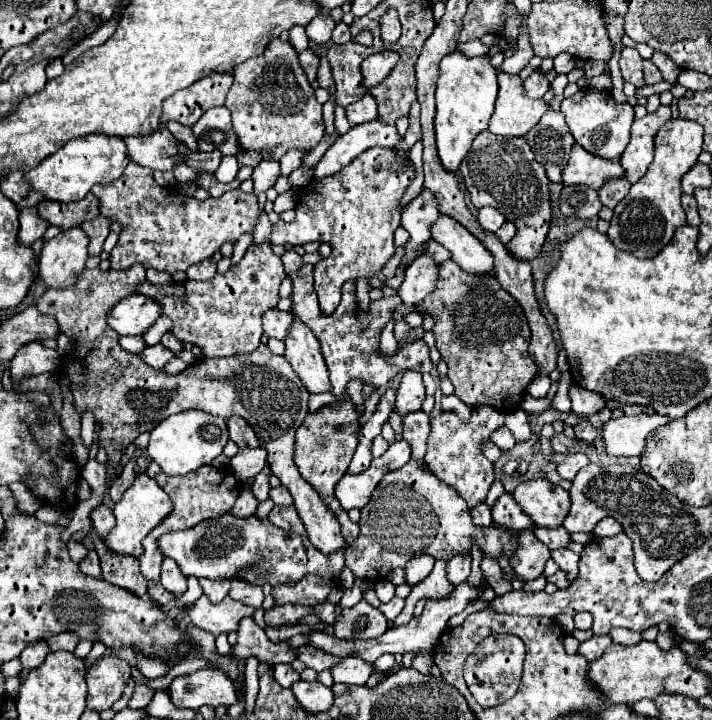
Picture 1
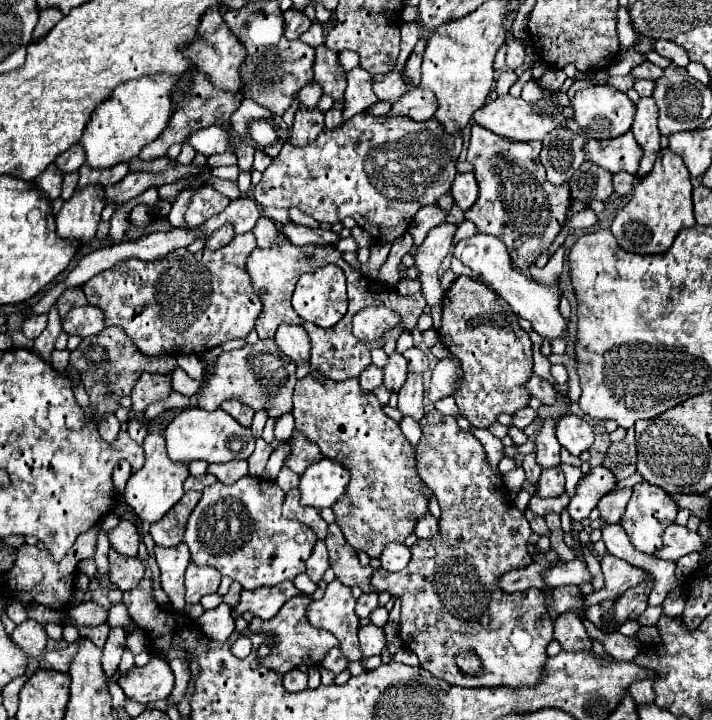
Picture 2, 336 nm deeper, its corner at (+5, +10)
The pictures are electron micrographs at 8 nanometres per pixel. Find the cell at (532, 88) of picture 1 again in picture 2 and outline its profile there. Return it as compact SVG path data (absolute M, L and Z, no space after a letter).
M507 41L507 67L517 69L525 63L525 49L521 41Z

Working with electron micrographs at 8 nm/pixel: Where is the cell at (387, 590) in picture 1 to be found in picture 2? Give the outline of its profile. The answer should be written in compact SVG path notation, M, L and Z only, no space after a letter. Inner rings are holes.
M437 409L423 415L421 429L423 437L417 445L417 471L439 501L439 535L431 541L417 541L417 545L411 547L411 561L403 571L390 573L383 568L373 569L371 584L375 592L388 591L401 599L399 637L403 645L419 657L421 667L435 677L459 687L533 687L543 677L547 663L545 649L553 639L553 623L545 607L545 597L537 589L511 595L495 589L495 581L501 573L533 563L533 557L527 551L531 537L529 521L523 511L509 503L501 479L489 469L485 449L473 433L461 431L453 417L441 415ZM461 649L479 653L483 661L481 677L471 679L457 669L455 655Z

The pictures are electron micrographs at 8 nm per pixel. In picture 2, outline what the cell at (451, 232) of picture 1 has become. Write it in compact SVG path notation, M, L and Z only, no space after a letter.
M477 233L469 239L461 239L455 249L453 249L453 255L465 265L469 267L475 275L481 277L483 283L491 285L491 289L503 297L511 309L531 321L533 329L541 335L541 337L547 337L547 339L553 339L553 337L565 337L565 329L567 329L567 321L561 317L559 313L559 289L557 287L543 287L539 283L535 283L533 279L525 277L519 269L513 267L511 263L511 257L509 257L509 251L505 247L505 243L501 239L497 239L495 235L485 235L485 233Z

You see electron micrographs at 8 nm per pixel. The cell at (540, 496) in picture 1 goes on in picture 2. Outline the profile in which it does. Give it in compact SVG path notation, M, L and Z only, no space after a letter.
M559 467L543 469L539 483L537 483L537 495L539 497L559 497L565 493L565 479Z

